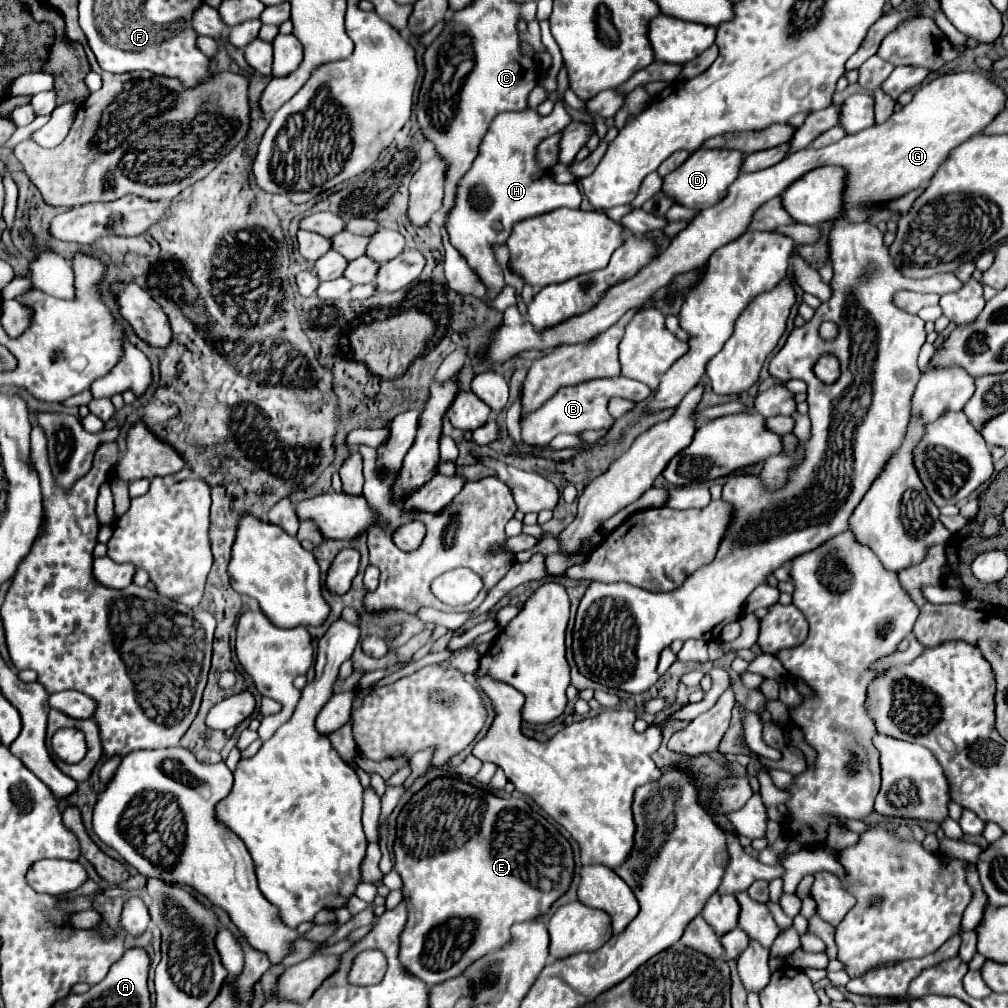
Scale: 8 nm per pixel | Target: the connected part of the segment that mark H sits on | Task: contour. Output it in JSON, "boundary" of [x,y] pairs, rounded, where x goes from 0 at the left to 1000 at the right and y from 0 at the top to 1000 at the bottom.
{"boundary":[[[559,65],[553,73],[555,99],[551,101],[551,109],[545,115],[537,115],[527,107],[519,111],[497,111],[487,121],[477,141],[473,159],[455,181],[451,206],[445,210],[441,224],[449,244],[461,252],[465,264],[477,274],[485,296],[491,296],[503,284],[497,272],[497,264],[491,260],[487,242],[501,242],[509,222],[515,218],[537,214],[559,204],[574,206],[576,202],[578,194],[570,183],[553,183],[531,163],[531,147],[535,141],[557,131],[566,121],[566,115],[559,105],[559,93],[563,87],[564,79],[562,66]]]}

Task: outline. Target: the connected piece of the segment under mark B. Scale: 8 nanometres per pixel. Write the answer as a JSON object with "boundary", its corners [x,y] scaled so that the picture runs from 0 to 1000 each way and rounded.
{"boundary":[[[620,373],[584,377],[584,379],[572,381],[572,383],[559,383],[537,405],[517,413],[517,437],[525,442],[545,442],[545,438],[555,431],[574,431],[580,427],[606,425],[608,415],[602,409],[604,395],[614,393],[614,395],[622,395],[626,399],[635,400],[645,391],[646,387],[643,383],[638,383],[638,380],[620,375]]]}

